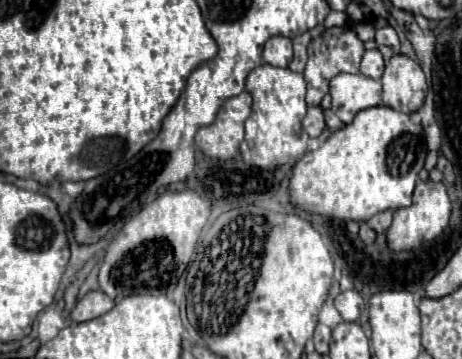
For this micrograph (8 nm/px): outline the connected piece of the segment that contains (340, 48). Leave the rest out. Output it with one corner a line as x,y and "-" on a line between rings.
348,26
328,28
318,38
314,38
308,46
308,62
306,62
306,68
304,68
304,78
306,78
306,84
308,84
308,94
306,94
308,106
320,106
320,100
328,92
328,82
336,74
340,74
340,72
356,74
358,68
360,68
360,56
362,54
364,54
364,44
358,40
356,32

